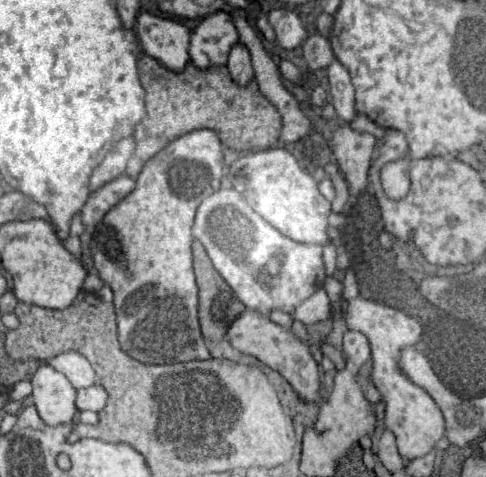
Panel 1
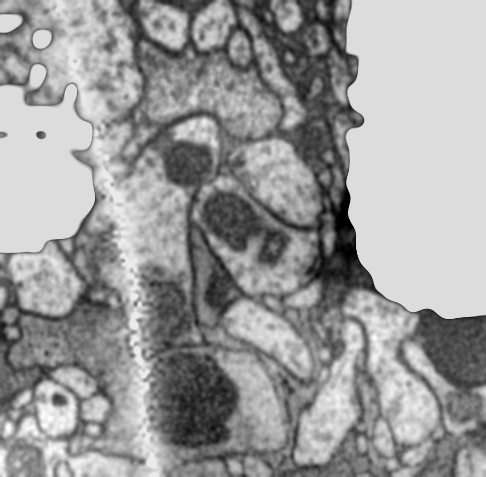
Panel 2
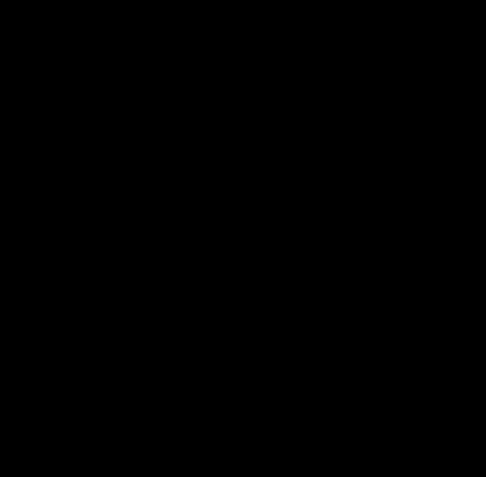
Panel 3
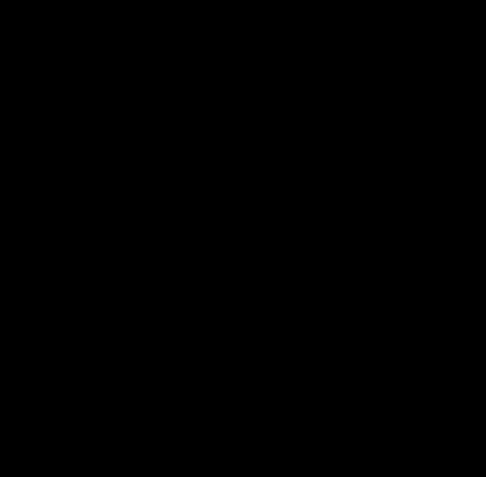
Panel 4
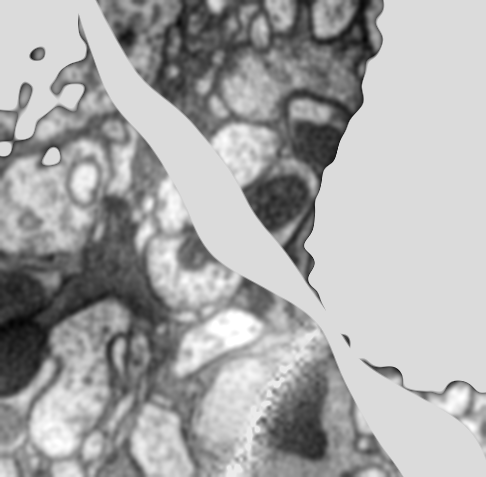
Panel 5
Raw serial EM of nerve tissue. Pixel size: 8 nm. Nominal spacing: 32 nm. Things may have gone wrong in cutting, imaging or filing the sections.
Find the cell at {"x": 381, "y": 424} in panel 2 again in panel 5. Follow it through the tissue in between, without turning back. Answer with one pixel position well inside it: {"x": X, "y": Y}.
{"x": 92, "y": 447}

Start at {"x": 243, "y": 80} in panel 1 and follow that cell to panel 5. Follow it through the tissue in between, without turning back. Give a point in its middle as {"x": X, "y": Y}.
{"x": 259, "y": 32}

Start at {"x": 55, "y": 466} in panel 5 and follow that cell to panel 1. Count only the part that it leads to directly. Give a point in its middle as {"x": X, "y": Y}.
{"x": 420, "y": 468}

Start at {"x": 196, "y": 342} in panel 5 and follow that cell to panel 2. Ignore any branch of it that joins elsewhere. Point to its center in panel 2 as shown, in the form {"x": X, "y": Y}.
{"x": 249, "y": 321}

